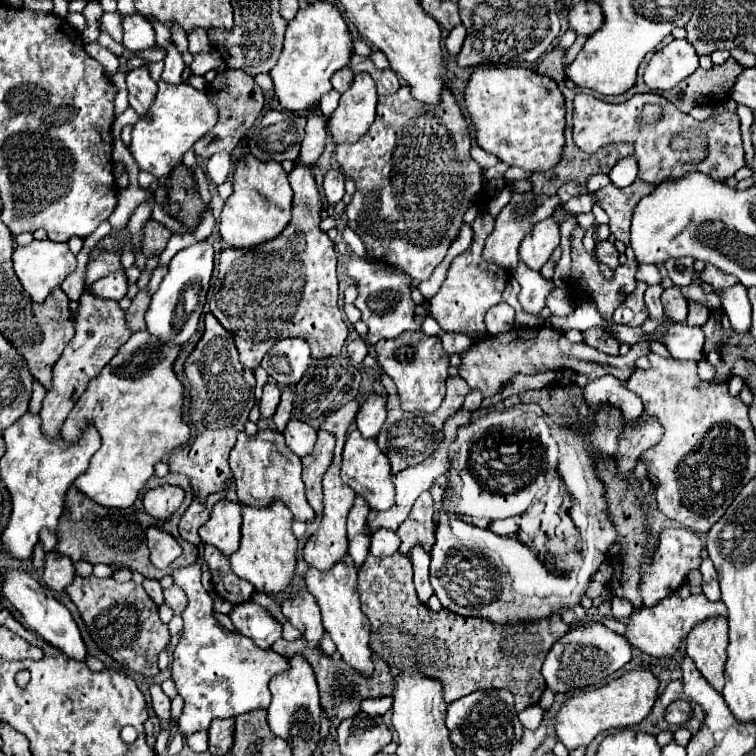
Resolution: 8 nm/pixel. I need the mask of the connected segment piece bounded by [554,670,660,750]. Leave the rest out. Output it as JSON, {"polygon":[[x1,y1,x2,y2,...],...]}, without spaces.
{"polygon":[[630,670,618,680,596,688,592,692,572,696,564,706,560,708,554,724,558,740,568,748,580,748,588,746,600,732,610,728,628,728,634,724,640,724,652,710,656,698,658,698,658,678,650,670]]}

